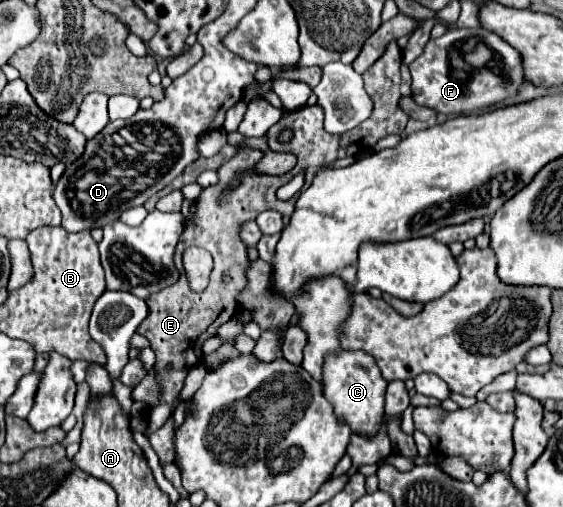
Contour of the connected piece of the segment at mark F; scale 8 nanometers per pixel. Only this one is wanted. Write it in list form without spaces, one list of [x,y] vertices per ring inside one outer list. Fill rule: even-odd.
[[[483,27],[451,29],[437,39],[429,39],[423,53],[409,65],[409,69],[411,69],[413,101],[443,115],[463,115],[463,113],[481,111],[507,97],[515,97],[519,85],[525,83],[521,53],[515,47],[511,47],[507,41],[503,41],[497,33],[487,31]],[[469,37],[479,37],[493,51],[491,61],[479,69],[475,67],[471,69],[471,65],[465,59],[461,59],[459,53],[455,55],[455,43]]]

